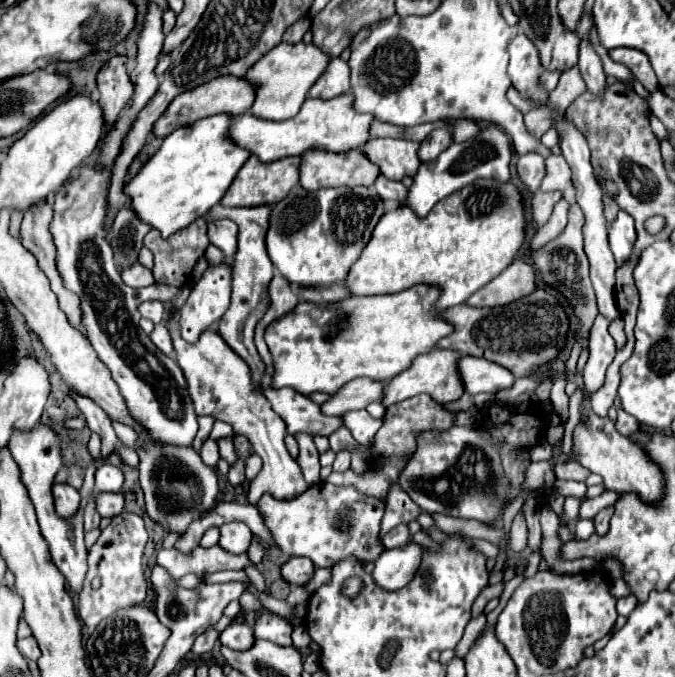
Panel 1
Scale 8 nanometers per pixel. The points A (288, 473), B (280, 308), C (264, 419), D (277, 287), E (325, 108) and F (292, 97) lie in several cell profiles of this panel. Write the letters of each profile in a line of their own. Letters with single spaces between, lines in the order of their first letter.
A C
B D
E
F

